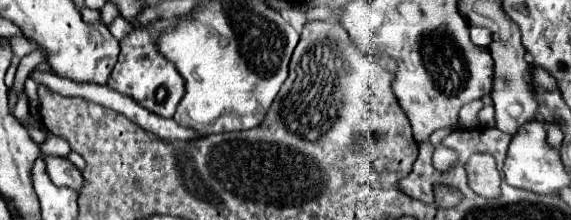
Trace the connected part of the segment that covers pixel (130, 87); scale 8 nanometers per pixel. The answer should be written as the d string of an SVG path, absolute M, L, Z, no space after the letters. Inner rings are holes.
M154 21L152 29L134 29L130 31L122 41L120 41L120 55L118 55L118 63L112 71L112 77L108 81L108 87L132 97L134 101L138 101L142 107L146 107L148 111L162 115L162 117L172 117L180 99L184 97L184 79L182 75L176 71L176 67L172 63L168 63L154 47L152 39L156 35L156 31L164 31L166 27L170 27L172 21Z

